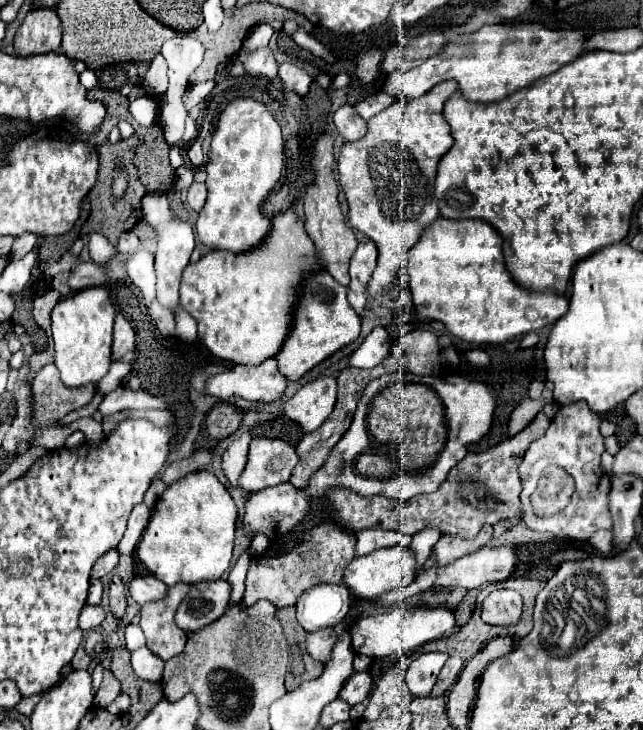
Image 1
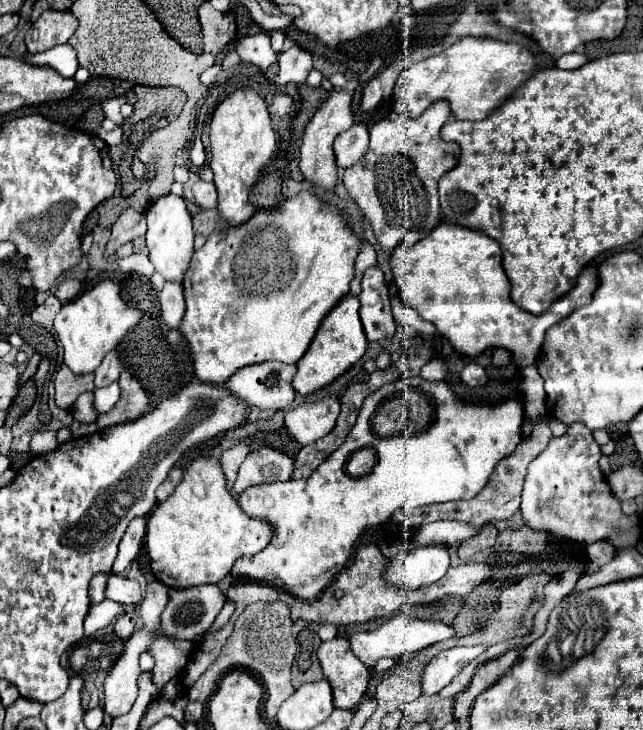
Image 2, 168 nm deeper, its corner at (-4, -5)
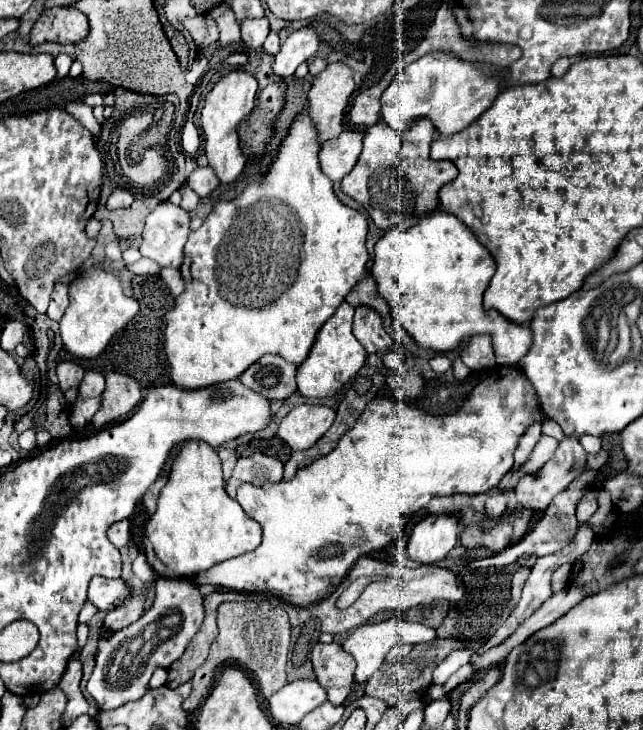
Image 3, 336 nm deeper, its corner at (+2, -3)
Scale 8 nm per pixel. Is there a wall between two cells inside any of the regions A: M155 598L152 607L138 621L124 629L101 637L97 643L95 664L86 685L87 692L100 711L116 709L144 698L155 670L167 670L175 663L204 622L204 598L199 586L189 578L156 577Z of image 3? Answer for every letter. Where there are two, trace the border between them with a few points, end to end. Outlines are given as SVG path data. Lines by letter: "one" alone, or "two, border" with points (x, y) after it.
A: one

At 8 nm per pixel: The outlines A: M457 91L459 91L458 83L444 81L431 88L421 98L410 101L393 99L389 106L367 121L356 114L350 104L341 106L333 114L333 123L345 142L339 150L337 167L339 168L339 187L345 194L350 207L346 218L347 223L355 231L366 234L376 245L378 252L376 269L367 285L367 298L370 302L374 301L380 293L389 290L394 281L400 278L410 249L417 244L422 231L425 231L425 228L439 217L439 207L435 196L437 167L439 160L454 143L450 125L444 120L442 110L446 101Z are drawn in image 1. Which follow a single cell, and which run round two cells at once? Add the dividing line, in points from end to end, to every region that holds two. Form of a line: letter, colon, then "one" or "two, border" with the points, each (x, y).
A: two, border (367, 121), (365, 134), (358, 139), (345, 143)

